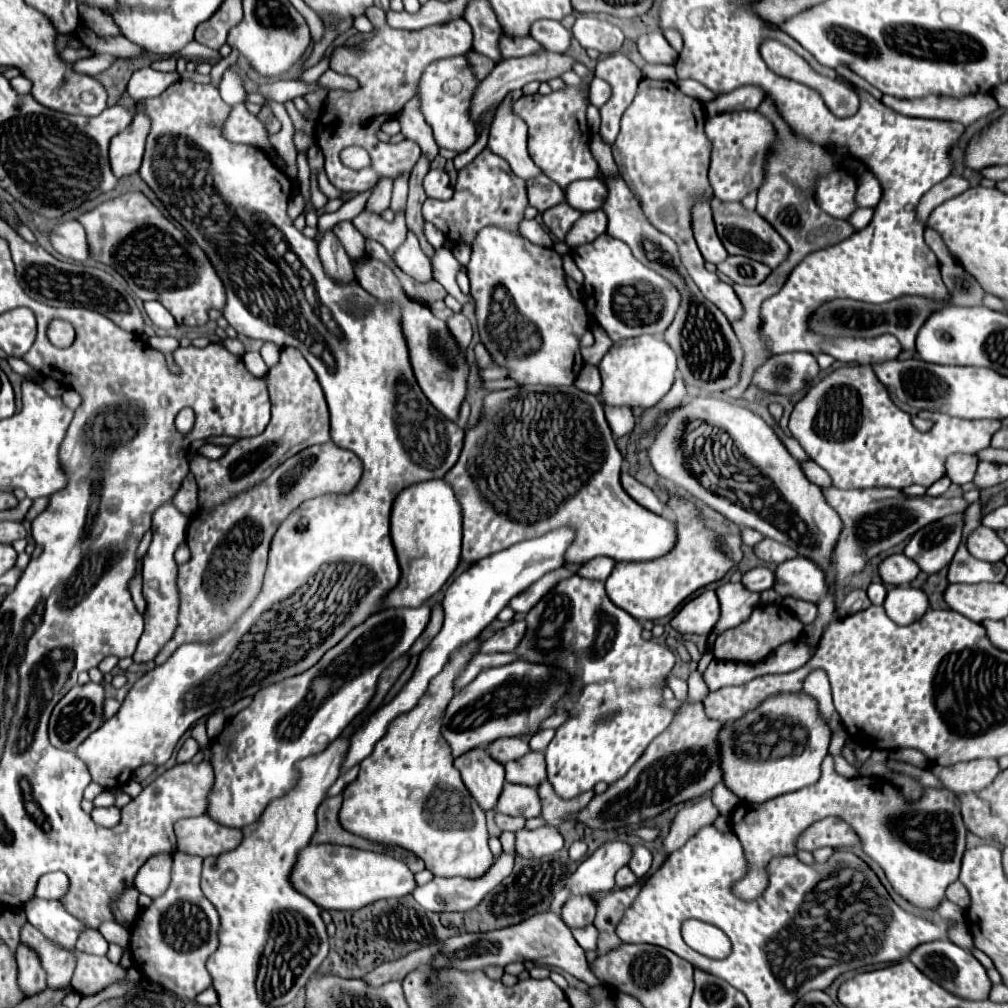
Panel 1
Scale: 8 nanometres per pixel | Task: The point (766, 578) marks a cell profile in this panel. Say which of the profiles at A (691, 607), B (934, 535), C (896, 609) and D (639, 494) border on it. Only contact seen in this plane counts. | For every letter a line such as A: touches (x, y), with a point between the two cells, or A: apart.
A: apart
B: apart
C: apart
D: apart

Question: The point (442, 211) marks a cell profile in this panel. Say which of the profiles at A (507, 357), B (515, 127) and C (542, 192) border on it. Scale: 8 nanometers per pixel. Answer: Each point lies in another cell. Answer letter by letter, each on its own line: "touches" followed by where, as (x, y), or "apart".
A: touches (492, 225)
B: touches (506, 162)
C: touches (526, 192)

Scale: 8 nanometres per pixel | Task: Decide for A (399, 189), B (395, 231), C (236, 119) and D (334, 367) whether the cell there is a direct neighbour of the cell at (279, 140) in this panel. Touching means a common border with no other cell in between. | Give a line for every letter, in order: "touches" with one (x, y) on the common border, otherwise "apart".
A: apart
B: apart
C: touches (271, 144)
D: touches (287, 175)

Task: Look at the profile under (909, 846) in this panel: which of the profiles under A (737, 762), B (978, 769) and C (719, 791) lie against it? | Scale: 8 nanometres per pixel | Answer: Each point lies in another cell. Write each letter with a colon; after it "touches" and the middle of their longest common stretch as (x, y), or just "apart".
A: touches (791, 791)
B: touches (951, 791)
C: touches (733, 809)

